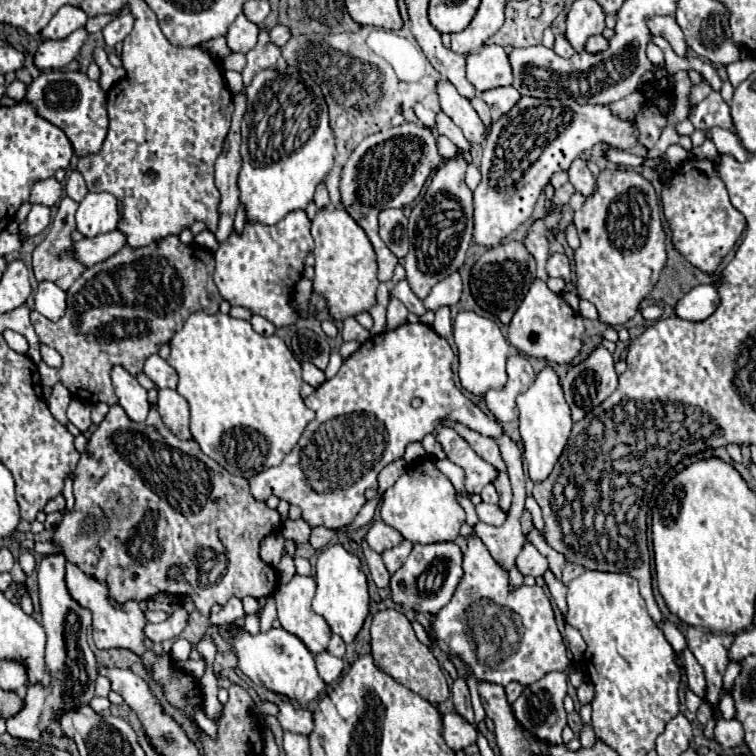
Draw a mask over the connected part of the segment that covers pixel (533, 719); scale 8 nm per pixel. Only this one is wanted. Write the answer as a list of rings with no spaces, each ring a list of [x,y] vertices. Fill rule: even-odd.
[[[549,672],[541,680],[525,686],[523,694],[513,702],[513,712],[523,728],[529,728],[537,738],[551,742],[551,744],[561,744],[561,732],[567,724],[567,714],[563,708],[563,698],[567,696],[567,676],[563,672]]]

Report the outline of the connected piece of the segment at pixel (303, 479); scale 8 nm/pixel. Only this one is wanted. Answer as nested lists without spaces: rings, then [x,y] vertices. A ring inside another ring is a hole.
[[[421,322],[403,324],[395,330],[385,330],[381,334],[371,336],[361,348],[349,356],[335,378],[325,380],[315,392],[305,398],[305,406],[315,410],[315,418],[307,424],[295,448],[285,456],[285,460],[275,466],[259,472],[249,478],[249,488],[255,500],[265,502],[269,496],[277,496],[301,508],[301,518],[311,526],[325,528],[341,528],[357,516],[365,500],[367,488],[377,488],[377,474],[403,456],[403,450],[409,442],[419,442],[425,434],[433,432],[443,420],[461,422],[471,430],[477,430],[483,436],[497,438],[503,434],[499,422],[487,418],[463,392],[455,386],[455,374],[451,370],[453,350],[445,338],[433,332],[431,326]],[[413,398],[421,398],[423,404],[419,408],[411,406]]]

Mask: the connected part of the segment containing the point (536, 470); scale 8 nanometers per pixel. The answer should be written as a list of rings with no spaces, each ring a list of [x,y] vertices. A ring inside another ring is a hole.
[[[551,368],[541,370],[533,386],[525,394],[517,396],[517,408],[519,408],[519,432],[523,442],[523,460],[527,464],[529,478],[533,482],[543,482],[557,464],[573,426],[569,406],[561,392],[559,376]]]

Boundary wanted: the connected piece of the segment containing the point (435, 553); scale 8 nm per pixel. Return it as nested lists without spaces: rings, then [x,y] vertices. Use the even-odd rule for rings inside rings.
[[[455,542],[415,544],[407,562],[391,576],[391,596],[403,608],[413,608],[425,614],[437,614],[455,594],[463,576],[463,552]]]

